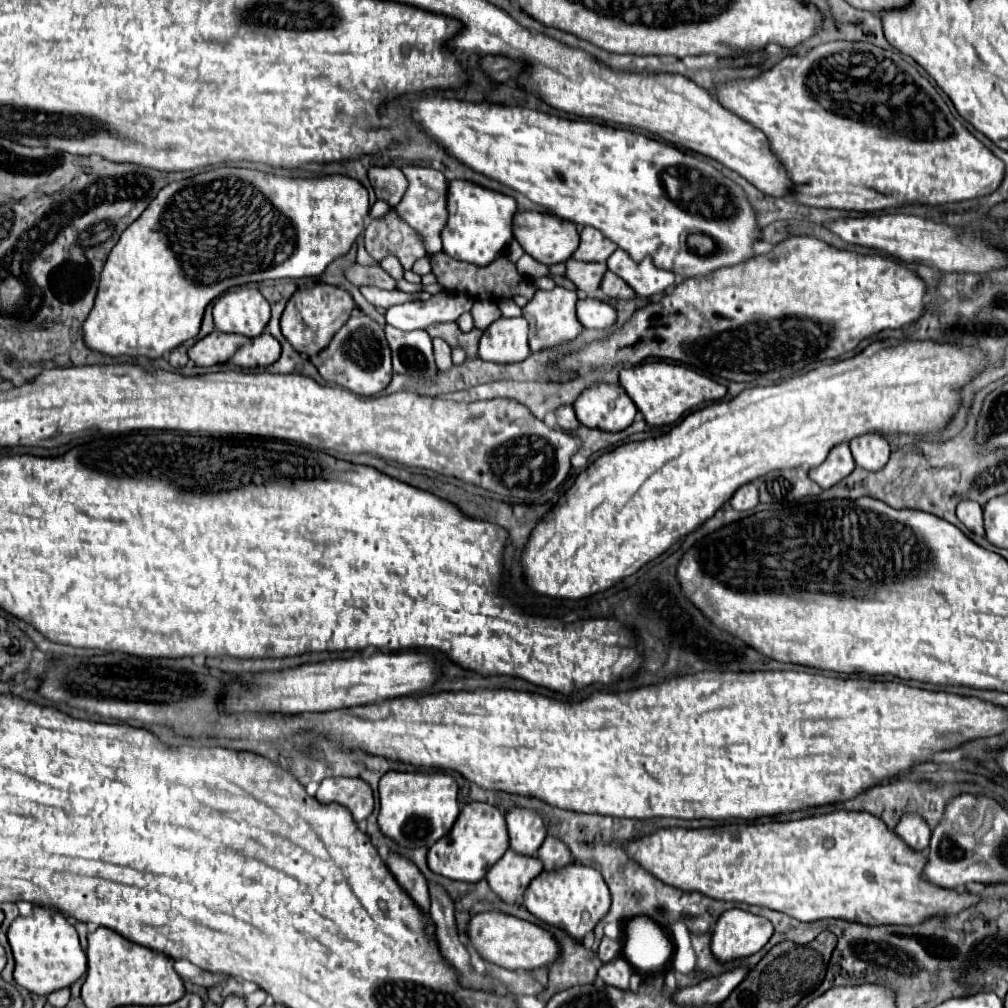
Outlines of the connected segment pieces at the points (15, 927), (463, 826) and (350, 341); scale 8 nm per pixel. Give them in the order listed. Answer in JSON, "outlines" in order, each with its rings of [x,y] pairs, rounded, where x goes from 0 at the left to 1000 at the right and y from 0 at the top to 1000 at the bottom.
{"outlines":[[[[34,900],[28,910],[16,910],[8,922],[8,934],[14,945],[14,973],[32,987],[50,987],[69,979],[85,965],[85,945],[79,939],[75,922],[58,904]]],[[[464,797],[448,824],[440,830],[440,832],[435,832],[435,836],[431,836],[427,842],[425,842],[425,860],[433,866],[433,868],[438,868],[438,870],[444,870],[448,874],[460,874],[460,876],[474,876],[474,872],[480,872],[482,870],[482,864],[504,844],[504,824],[502,824],[502,814],[500,814],[500,807],[494,805],[492,801],[484,799],[484,797]]],[[[365,313],[347,314],[347,318],[331,332],[329,340],[317,350],[317,372],[325,380],[333,380],[355,392],[373,392],[389,378],[387,344],[381,336],[381,326]]]]}

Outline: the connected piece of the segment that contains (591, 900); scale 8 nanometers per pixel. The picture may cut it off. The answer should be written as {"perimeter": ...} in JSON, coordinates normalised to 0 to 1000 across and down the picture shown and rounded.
{"perimeter":[[[563,858],[554,864],[538,866],[520,886],[520,900],[536,914],[562,924],[569,934],[577,934],[605,904],[605,884],[597,868],[579,858]]]}

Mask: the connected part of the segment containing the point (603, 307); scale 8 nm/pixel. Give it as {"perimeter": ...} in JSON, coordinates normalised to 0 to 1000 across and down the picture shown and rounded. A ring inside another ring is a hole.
{"perimeter":[[[593,297],[573,299],[571,309],[573,309],[573,318],[581,326],[601,326],[611,318],[611,309],[603,301]]]}

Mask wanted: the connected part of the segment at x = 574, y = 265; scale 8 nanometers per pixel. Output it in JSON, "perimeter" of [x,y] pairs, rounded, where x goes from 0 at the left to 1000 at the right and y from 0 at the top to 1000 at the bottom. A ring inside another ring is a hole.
{"perimeter":[[[567,255],[562,259],[562,275],[571,283],[571,287],[581,291],[593,287],[601,267],[601,261],[579,261]]]}

